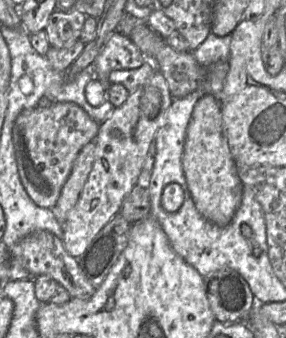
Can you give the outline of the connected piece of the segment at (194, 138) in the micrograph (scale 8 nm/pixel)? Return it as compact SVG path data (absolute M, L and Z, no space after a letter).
M205 94L193 108L186 132L182 165L198 212L217 226L227 226L241 204L243 184L224 134L219 99L212 94Z

